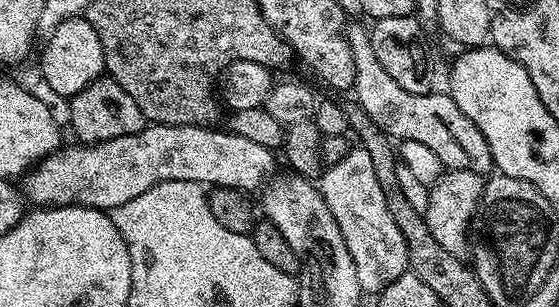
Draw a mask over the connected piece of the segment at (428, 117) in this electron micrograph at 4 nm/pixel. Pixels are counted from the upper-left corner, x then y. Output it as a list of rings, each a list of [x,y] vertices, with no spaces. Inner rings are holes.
[[[349,23],[346,28],[350,54],[354,54],[354,74],[356,82],[355,103],[372,121],[381,128],[393,141],[409,140],[410,142],[422,142],[444,163],[445,169],[470,170],[481,174],[488,174],[493,171],[492,155],[490,148],[486,146],[486,140],[482,138],[482,132],[462,110],[454,103],[451,95],[435,90],[427,94],[419,92],[407,92],[382,70],[382,62],[372,49],[372,37],[367,27],[360,24]]]

